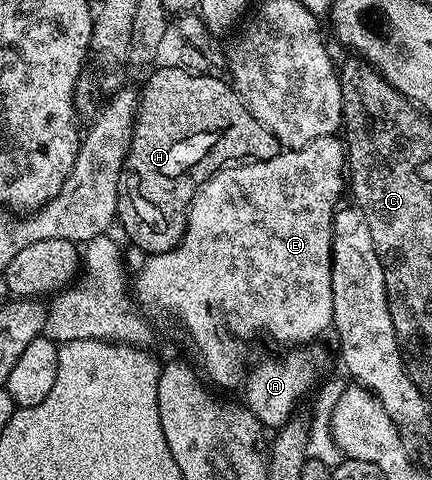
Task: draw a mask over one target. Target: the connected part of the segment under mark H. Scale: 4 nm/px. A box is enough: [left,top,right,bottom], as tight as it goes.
[119,64,283,255]

